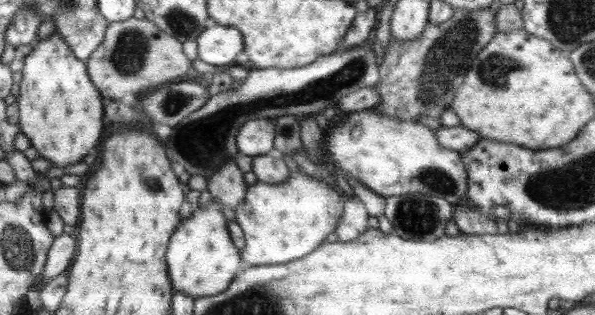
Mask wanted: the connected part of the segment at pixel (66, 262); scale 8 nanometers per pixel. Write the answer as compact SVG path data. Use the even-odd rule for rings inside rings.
M63 232L53 241L52 247L49 249L44 273L41 274L41 279L37 279L37 285L43 283L43 280L51 281L54 277L67 271L72 265L75 255L76 238Z

